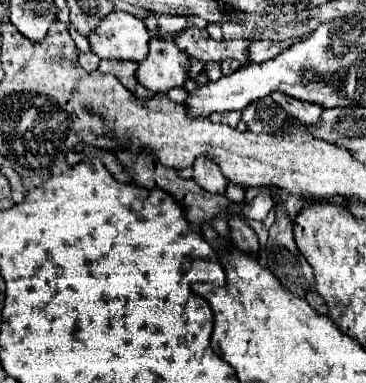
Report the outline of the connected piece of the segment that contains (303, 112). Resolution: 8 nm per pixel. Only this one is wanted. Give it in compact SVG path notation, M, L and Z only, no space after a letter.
M272 92L270 96L274 98L274 102L278 102L278 106L282 106L288 114L298 118L298 122L302 122L302 124L314 124L314 122L318 122L318 118L322 114L322 106L314 106L310 102L290 98L282 92Z

